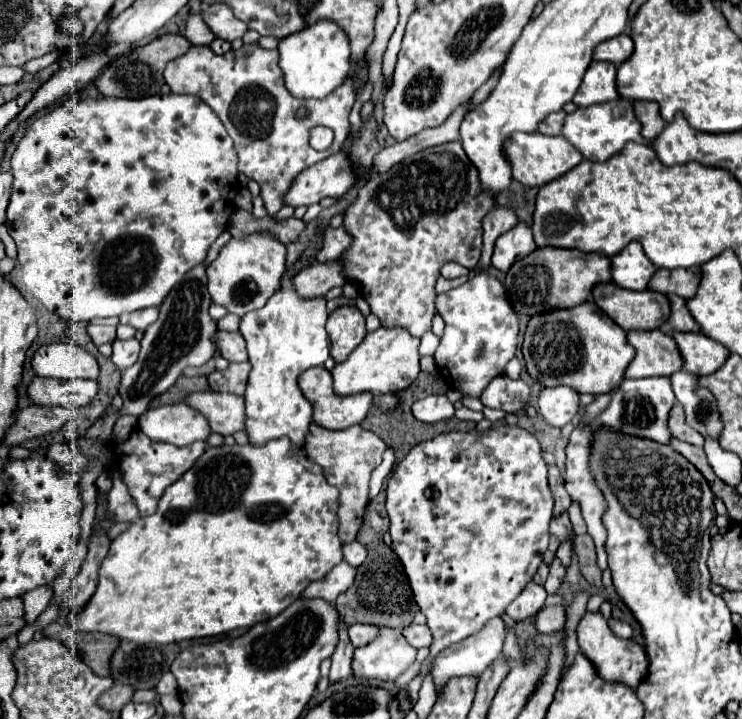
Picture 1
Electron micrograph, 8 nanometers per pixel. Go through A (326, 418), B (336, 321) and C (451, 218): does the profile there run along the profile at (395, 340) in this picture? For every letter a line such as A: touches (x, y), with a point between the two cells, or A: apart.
A: touches (349, 394)
B: touches (354, 349)
C: touches (401, 327)

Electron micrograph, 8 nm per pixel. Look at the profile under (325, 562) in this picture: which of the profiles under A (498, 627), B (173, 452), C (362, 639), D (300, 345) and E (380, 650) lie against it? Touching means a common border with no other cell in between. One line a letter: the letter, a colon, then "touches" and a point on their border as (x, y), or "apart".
A: apart
B: touches (172, 483)
C: apart
D: touches (275, 438)
E: apart

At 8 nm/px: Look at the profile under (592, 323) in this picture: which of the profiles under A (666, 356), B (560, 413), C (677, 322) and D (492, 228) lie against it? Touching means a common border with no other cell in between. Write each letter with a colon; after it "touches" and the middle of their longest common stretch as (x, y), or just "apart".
A: touches (633, 356)
B: touches (564, 385)
C: apart
D: apart

